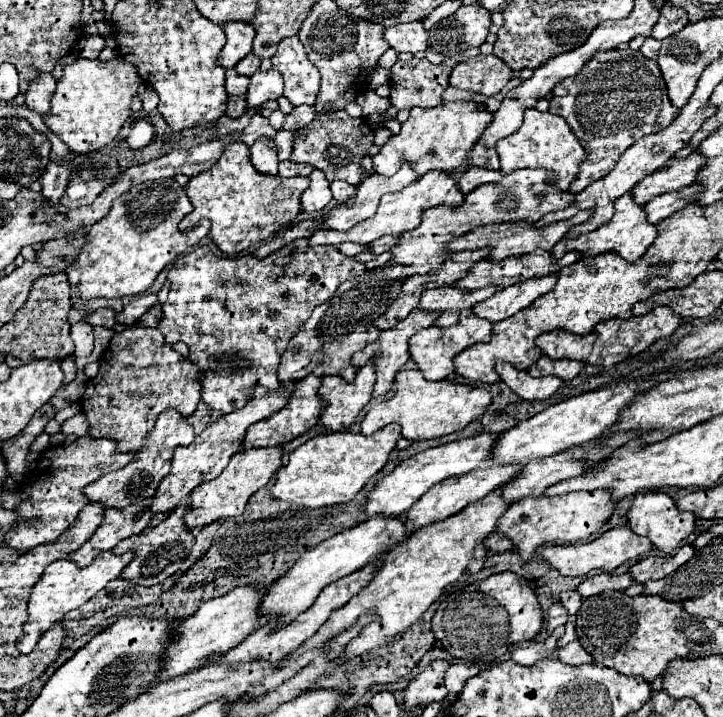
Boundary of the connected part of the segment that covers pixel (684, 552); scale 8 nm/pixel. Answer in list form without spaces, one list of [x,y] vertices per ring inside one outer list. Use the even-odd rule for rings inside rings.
[[[684,545],[674,555],[668,555],[668,557],[646,557],[646,559],[638,561],[636,565],[632,565],[628,573],[632,575],[632,579],[636,583],[662,579],[662,577],[674,573],[690,557],[694,557],[694,547],[692,545]]]

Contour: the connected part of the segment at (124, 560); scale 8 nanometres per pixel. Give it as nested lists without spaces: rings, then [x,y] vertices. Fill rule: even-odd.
[[[106,551],[106,553],[98,553],[98,557],[84,569],[78,569],[68,559],[58,559],[52,565],[48,565],[32,589],[32,595],[28,601],[28,619],[24,623],[24,633],[18,639],[16,649],[22,655],[30,653],[34,649],[34,645],[38,643],[38,639],[42,637],[42,633],[46,633],[54,623],[58,623],[68,611],[78,609],[88,599],[92,599],[100,589],[104,589],[112,579],[116,579],[132,557],[134,557],[134,553],[114,555],[112,551]]]

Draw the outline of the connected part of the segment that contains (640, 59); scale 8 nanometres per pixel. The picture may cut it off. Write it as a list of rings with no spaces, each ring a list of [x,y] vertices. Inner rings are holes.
[[[610,49],[610,51],[602,51],[602,53],[594,53],[590,57],[590,61],[580,69],[578,75],[574,77],[566,77],[562,81],[556,83],[556,87],[552,89],[552,101],[550,101],[550,113],[552,115],[560,115],[566,119],[566,123],[570,125],[572,133],[576,135],[576,139],[580,141],[580,145],[586,151],[586,159],[582,161],[578,175],[574,177],[572,185],[570,185],[570,193],[578,193],[584,187],[588,187],[590,183],[602,179],[604,175],[608,175],[614,165],[618,163],[620,155],[634,145],[640,137],[650,135],[650,133],[658,133],[662,129],[666,129],[678,115],[680,109],[674,107],[668,99],[666,93],[666,83],[662,79],[662,73],[658,69],[656,61],[646,59],[640,51],[632,51],[632,49]]]

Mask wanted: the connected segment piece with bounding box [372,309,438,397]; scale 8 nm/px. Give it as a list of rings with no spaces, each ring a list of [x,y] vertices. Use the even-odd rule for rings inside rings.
[[[414,309],[414,313],[410,313],[410,317],[406,317],[406,321],[400,321],[394,329],[380,333],[378,349],[372,357],[374,371],[376,371],[376,385],[374,385],[372,397],[380,397],[380,395],[386,395],[392,391],[396,373],[410,359],[410,355],[408,355],[410,337],[414,333],[418,333],[420,329],[432,327],[436,317],[438,317],[438,313],[426,313],[426,311]]]

